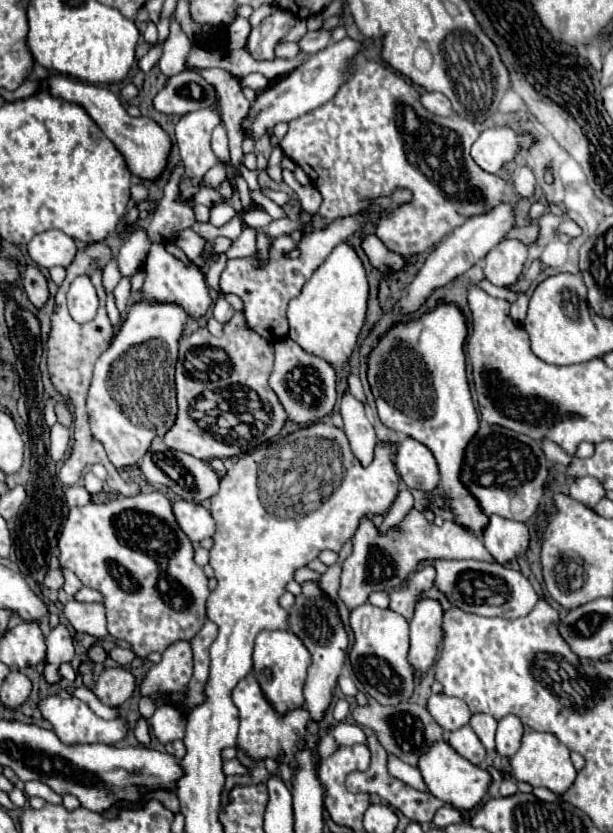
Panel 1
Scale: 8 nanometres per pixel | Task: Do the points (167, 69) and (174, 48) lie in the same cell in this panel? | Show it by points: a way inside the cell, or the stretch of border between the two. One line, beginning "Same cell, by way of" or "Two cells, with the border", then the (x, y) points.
Same cell, by way of (171, 59)

